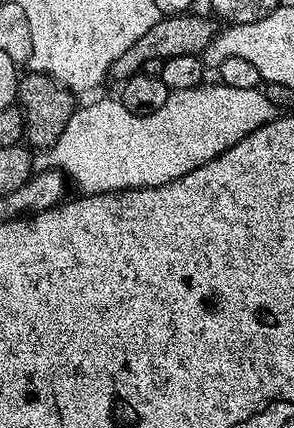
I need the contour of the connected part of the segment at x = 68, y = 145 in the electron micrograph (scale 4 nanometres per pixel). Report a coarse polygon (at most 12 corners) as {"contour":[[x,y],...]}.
{"contour":[[245,85],[154,113],[74,108],[44,164],[85,195],[159,187],[274,116]]}

